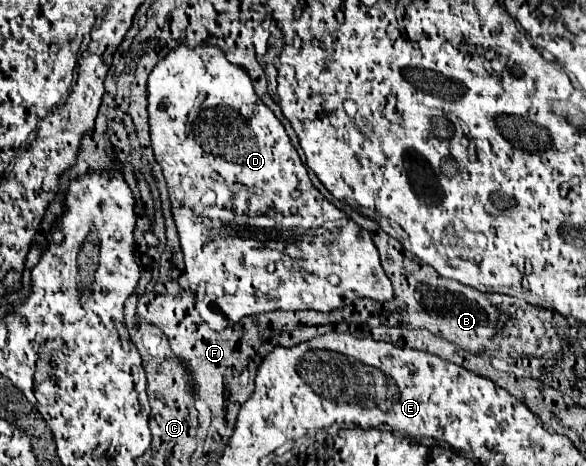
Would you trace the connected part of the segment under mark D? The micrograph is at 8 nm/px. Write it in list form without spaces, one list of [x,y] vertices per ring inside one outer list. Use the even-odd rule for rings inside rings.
[[[177,46],[151,72],[147,92],[149,92],[151,144],[153,144],[155,158],[161,164],[163,176],[165,176],[167,186],[169,186],[169,198],[173,204],[173,216],[175,216],[175,224],[177,224],[177,232],[179,232],[179,240],[181,240],[181,250],[185,254],[185,270],[187,270],[189,286],[197,296],[199,314],[205,318],[205,322],[213,330],[223,330],[231,324],[237,324],[243,316],[261,314],[261,312],[273,312],[273,310],[331,312],[335,308],[343,308],[347,304],[353,304],[357,298],[371,298],[377,302],[387,302],[393,298],[393,286],[381,268],[379,252],[373,246],[371,234],[367,230],[363,230],[359,224],[355,224],[345,212],[341,212],[329,200],[325,200],[323,194],[313,186],[313,182],[309,180],[307,168],[303,166],[297,150],[293,148],[283,124],[265,106],[265,102],[261,102],[261,98],[257,96],[257,92],[253,88],[249,74],[245,70],[241,70],[241,66],[231,64],[217,46],[197,46],[197,48]],[[207,192],[215,194],[213,208],[203,202],[203,196]]]

